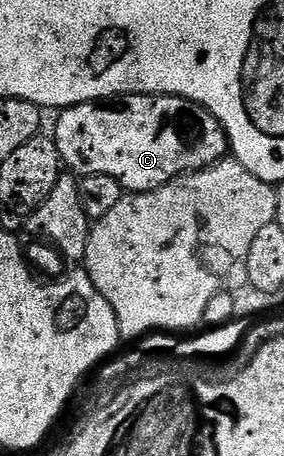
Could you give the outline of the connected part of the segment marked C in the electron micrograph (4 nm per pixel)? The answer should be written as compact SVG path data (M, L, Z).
M123 95L112 101L98 101L96 103L80 103L74 107L64 108L57 119L57 128L51 131L51 137L57 143L57 148L61 154L61 162L74 176L94 175L104 173L107 177L115 177L119 181L122 192L140 193L143 191L153 191L165 183L170 183L172 179L178 179L180 175L189 175L193 171L202 171L208 167L214 167L230 154L229 139L225 135L223 125L210 111L203 109L198 103L192 103L186 99L181 99L177 95Z

